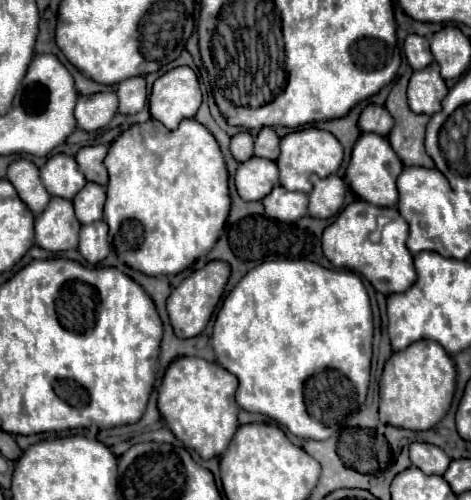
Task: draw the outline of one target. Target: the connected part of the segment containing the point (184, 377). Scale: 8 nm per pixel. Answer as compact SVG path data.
M182 356L176 358L164 372L164 380L158 392L158 408L174 436L188 448L194 448L204 460L208 460L220 456L228 448L238 428L240 408L234 400L236 388L238 378L220 364L196 356Z

